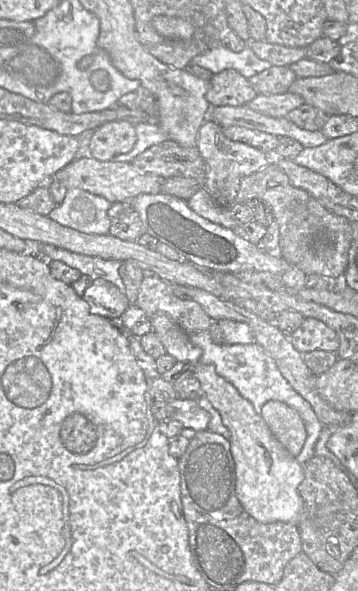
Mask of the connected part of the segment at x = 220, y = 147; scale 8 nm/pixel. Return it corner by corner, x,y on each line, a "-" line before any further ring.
206,120
200,127
196,147
207,164
204,187
218,205
226,208
235,203
241,180
271,162
271,155
248,144
228,139
222,127
212,120

